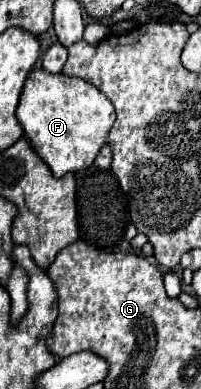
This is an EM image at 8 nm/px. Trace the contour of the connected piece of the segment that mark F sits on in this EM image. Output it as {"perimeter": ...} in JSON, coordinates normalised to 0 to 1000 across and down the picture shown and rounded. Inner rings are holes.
{"perimeter":[[[164,180],[95,252],[85,308],[184,396],[234,416],[264,452],[294,458],[333,442],[433,437],[463,422],[572,314],[572,278],[483,221],[403,201]]]}

